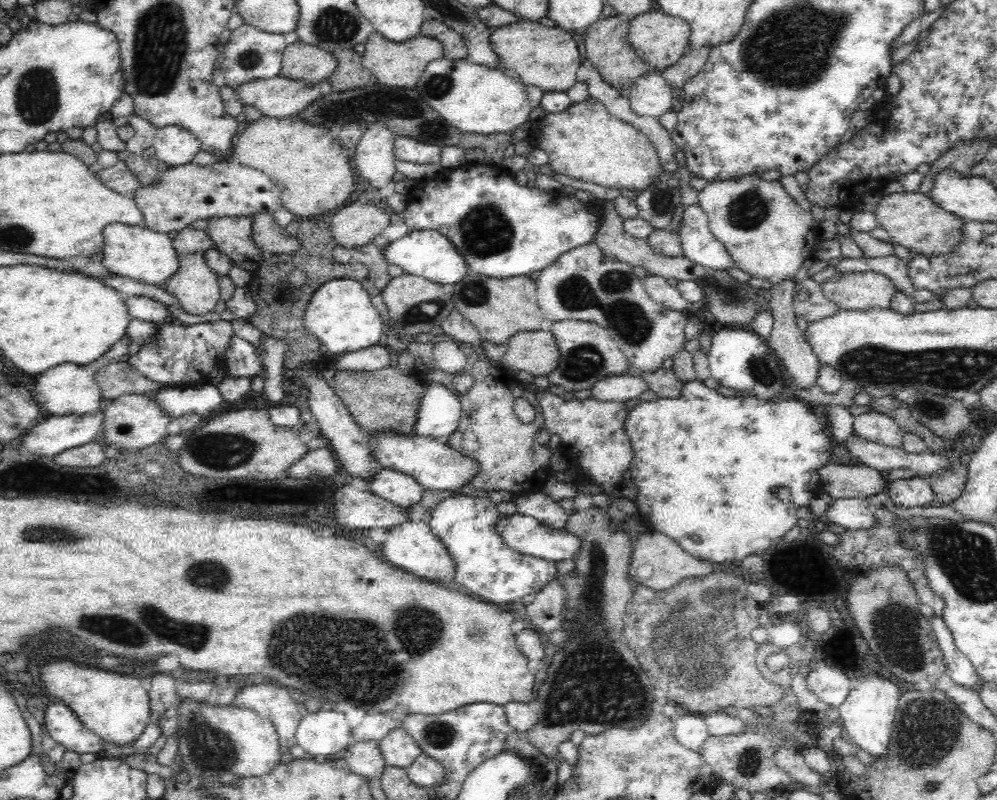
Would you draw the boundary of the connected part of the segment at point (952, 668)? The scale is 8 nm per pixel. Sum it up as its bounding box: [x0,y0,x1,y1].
[930,616,980,691]

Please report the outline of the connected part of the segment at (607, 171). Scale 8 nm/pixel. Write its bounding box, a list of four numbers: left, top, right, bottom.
[532,98,665,190]

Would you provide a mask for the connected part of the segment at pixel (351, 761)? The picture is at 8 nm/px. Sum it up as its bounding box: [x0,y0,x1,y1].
[343,741,385,779]

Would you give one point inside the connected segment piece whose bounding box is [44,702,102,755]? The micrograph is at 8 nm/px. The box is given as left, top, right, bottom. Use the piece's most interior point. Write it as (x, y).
(63, 726)

